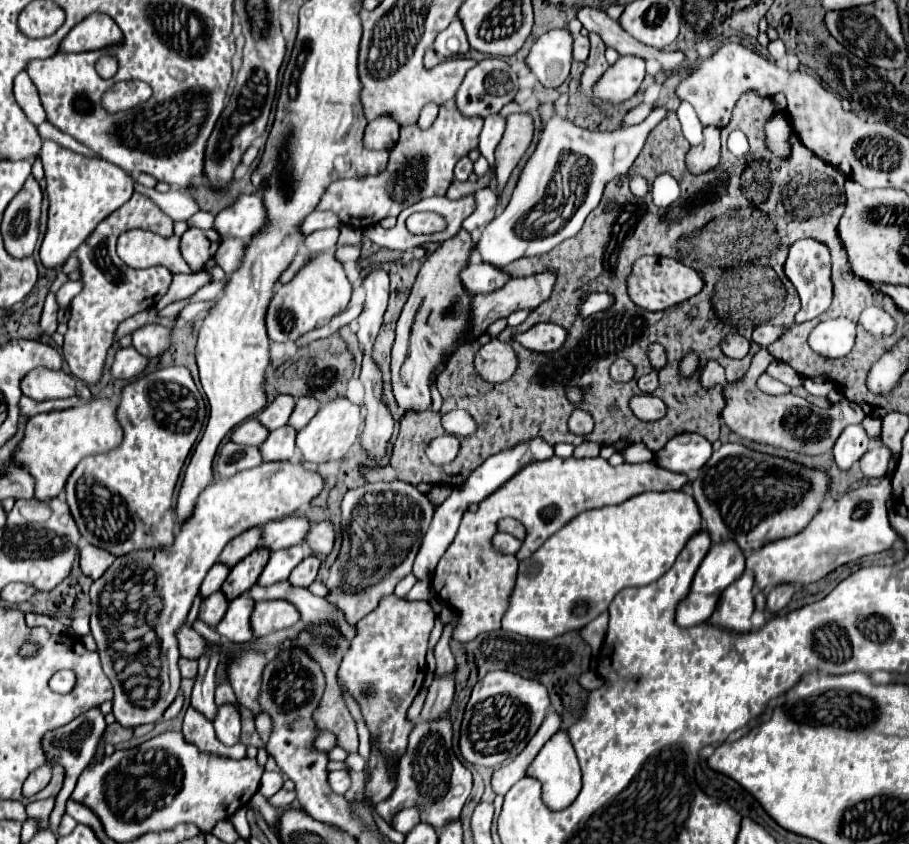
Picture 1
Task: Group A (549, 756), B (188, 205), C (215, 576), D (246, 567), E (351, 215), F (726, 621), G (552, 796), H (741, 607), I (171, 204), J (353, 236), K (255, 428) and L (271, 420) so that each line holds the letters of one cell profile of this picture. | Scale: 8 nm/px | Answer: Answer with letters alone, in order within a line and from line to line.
A G
B I
C
D
E
F H
J
K
L

